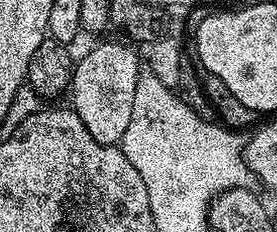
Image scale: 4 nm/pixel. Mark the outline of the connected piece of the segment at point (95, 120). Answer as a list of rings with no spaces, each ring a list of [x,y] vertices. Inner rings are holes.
[[[118,42],[99,43],[80,63],[78,60],[71,73],[69,88],[70,110],[75,111],[77,117],[81,117],[81,121],[85,121],[85,129],[89,129],[89,134],[95,140],[110,147],[122,144],[125,137],[132,116],[137,81],[141,74],[141,55],[135,52],[138,50],[134,46]]]

